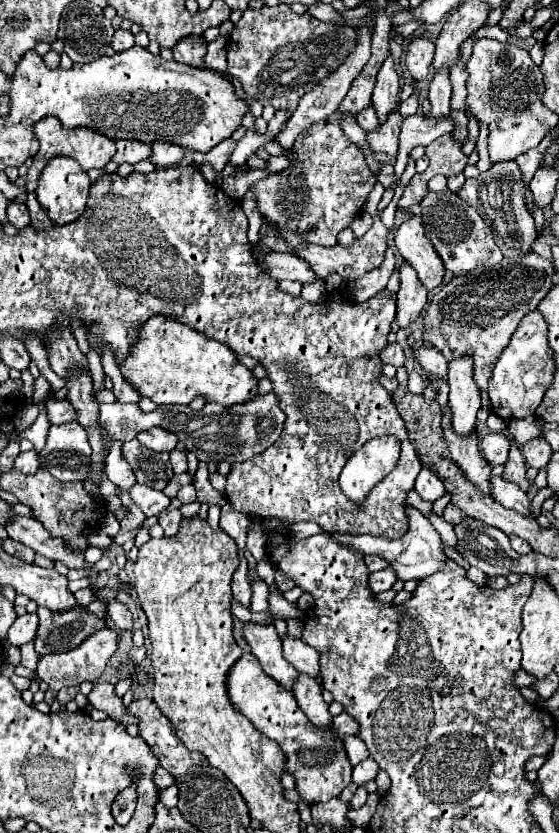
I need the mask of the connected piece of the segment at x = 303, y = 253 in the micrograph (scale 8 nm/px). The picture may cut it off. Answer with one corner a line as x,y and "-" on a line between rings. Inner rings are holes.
377,182
369,194
364,208
364,212
371,214
373,218
373,226
371,226
371,230
369,230
365,236
355,238
351,246
341,246
341,244
331,246
331,248
325,248
325,246
313,246
313,244
303,244
303,240
301,240
295,232
283,232
283,234
281,234
275,226
273,226
273,232
275,232
279,238
283,238
287,244
295,246
295,250
297,250
299,258
307,260
307,262
309,262
309,266
317,272
317,276
319,276
319,278
327,278
329,274
335,274
335,272
337,272
343,280
357,280
357,278
361,278
363,274
367,274
367,272
371,272
371,270
379,268
379,266
381,266
381,262
383,262
383,258
385,258
389,232
387,232
387,228
385,228
385,224
381,222
381,218
377,212
377,206
384,191
385,188
383,185

